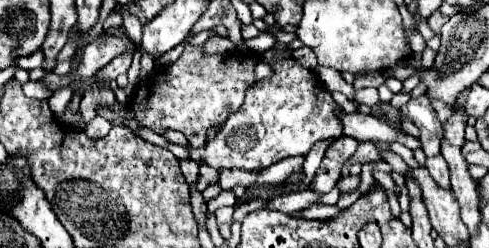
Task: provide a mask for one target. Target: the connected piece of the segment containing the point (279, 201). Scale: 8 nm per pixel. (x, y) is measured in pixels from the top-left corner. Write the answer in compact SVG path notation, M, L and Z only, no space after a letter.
M301 190L301 192L291 192L291 194L285 194L285 196L273 196L269 200L267 208L279 210L283 214L293 214L297 210L309 208L319 198L321 198L321 194L313 194L313 190Z

